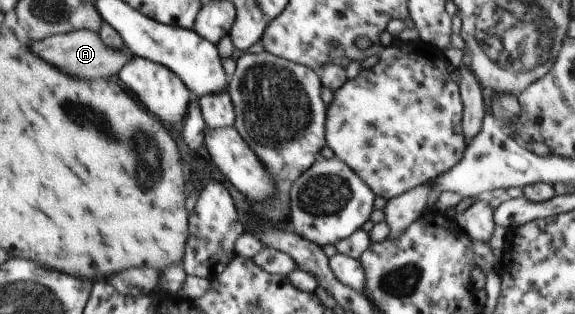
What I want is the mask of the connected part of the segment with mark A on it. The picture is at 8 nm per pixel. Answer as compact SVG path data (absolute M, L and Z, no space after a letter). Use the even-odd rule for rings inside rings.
M77 30L66 34L57 34L46 40L35 42L33 51L37 55L43 55L43 59L51 59L51 63L69 72L72 77L79 79L98 80L119 75L120 71L135 57L125 48L111 47L103 39L100 32L91 30Z

